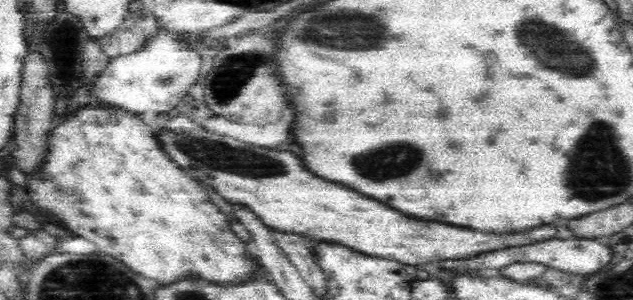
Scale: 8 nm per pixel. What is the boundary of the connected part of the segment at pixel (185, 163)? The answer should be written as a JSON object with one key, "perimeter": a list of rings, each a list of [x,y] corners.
{"perimeter":[[[205,127],[195,128],[193,132],[173,132],[165,128],[165,132],[157,132],[157,142],[163,144],[173,162],[201,187],[213,188],[213,192],[232,208],[249,207],[272,230],[309,235],[310,243],[337,243],[361,254],[409,264],[409,268],[425,268],[425,264],[433,264],[433,260],[465,258],[531,244],[535,240],[557,238],[555,226],[537,228],[537,232],[525,232],[523,236],[493,236],[469,228],[453,228],[453,224],[413,220],[411,216],[379,204],[377,199],[371,200],[369,196],[341,188],[341,184],[329,184],[329,180],[313,176],[313,172],[309,172],[291,152],[243,144],[236,138],[211,132]]]}

